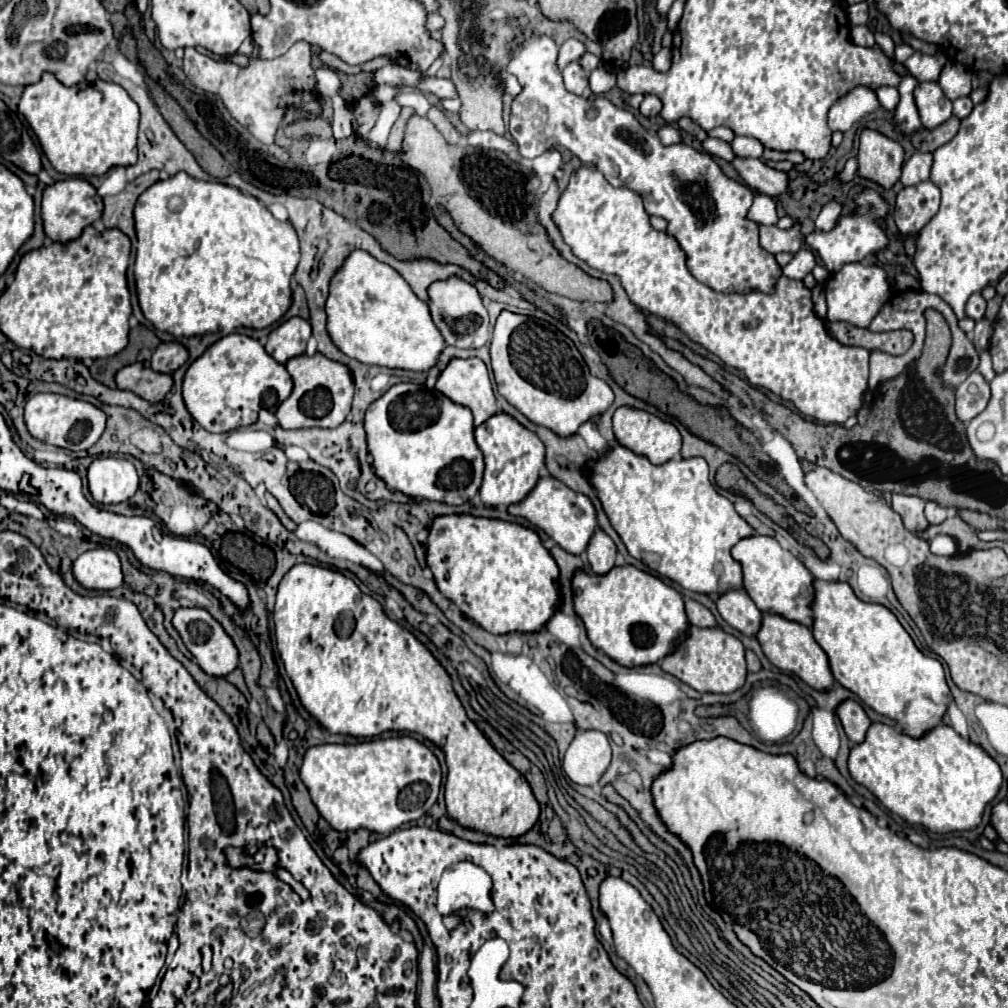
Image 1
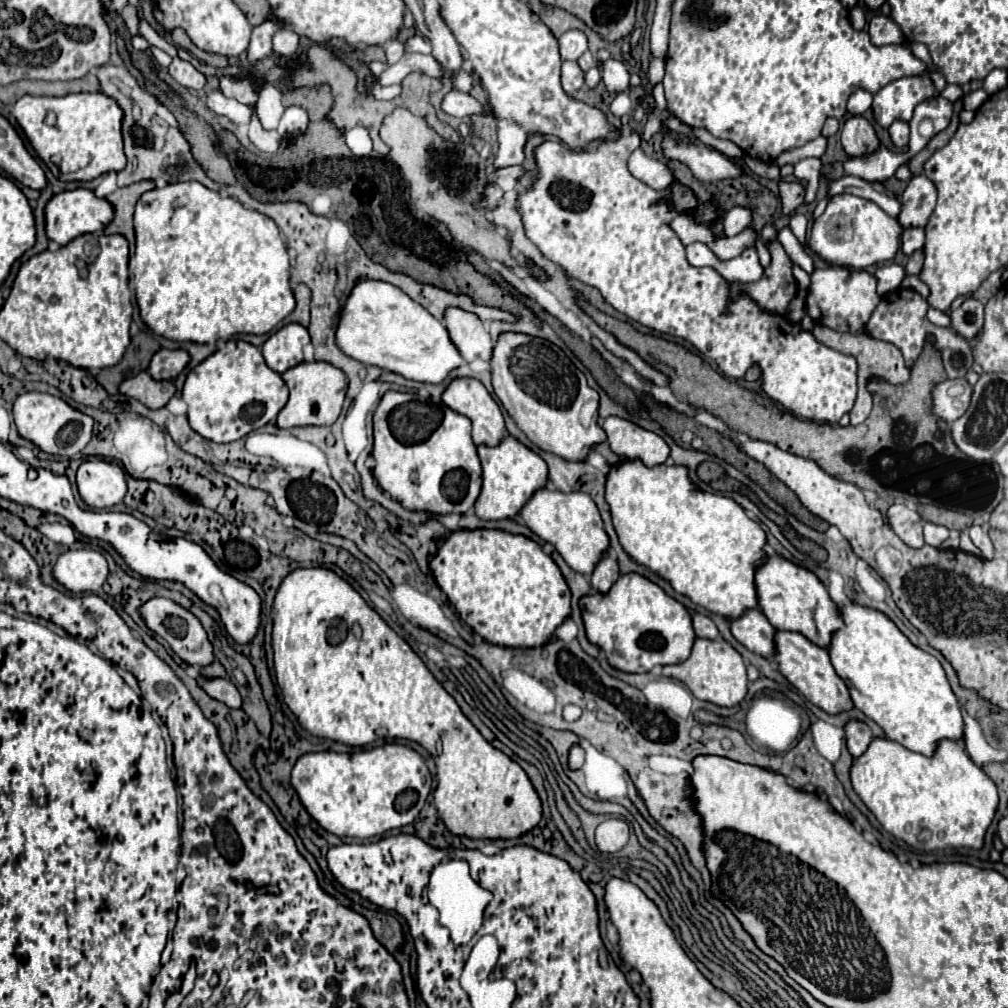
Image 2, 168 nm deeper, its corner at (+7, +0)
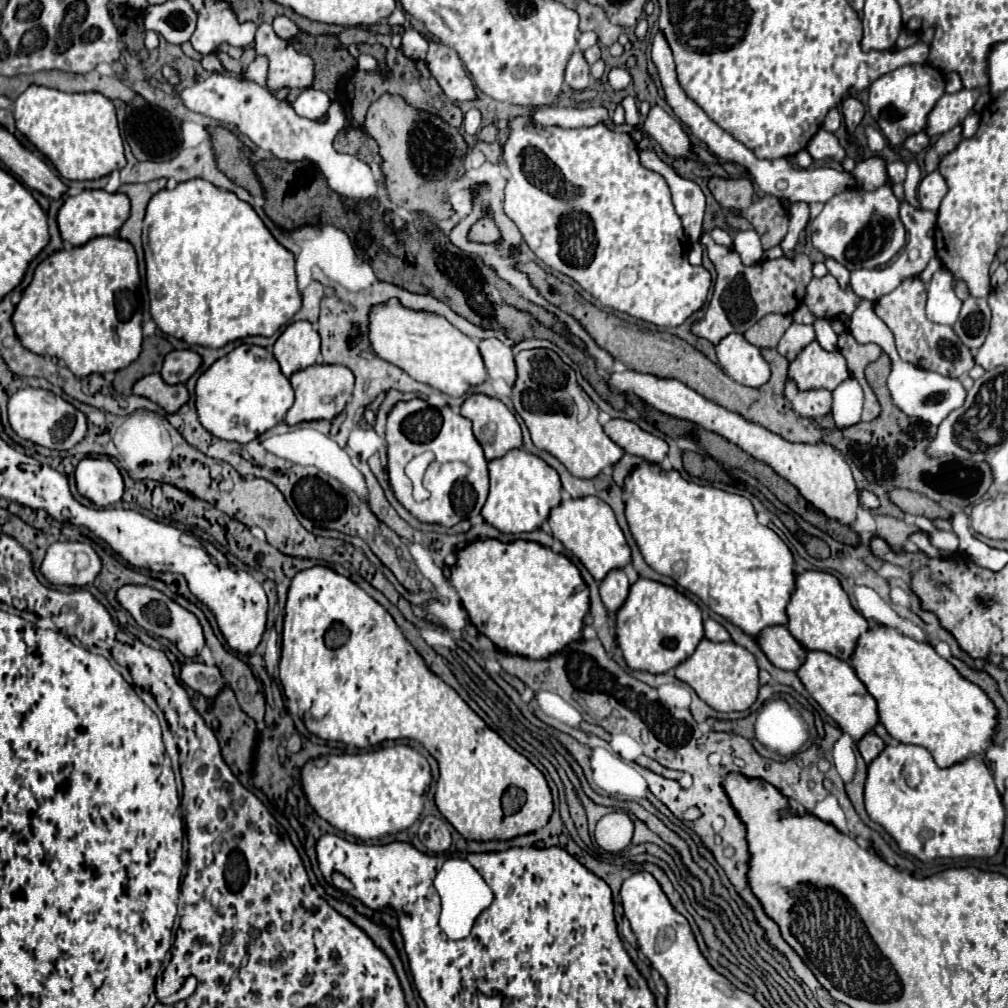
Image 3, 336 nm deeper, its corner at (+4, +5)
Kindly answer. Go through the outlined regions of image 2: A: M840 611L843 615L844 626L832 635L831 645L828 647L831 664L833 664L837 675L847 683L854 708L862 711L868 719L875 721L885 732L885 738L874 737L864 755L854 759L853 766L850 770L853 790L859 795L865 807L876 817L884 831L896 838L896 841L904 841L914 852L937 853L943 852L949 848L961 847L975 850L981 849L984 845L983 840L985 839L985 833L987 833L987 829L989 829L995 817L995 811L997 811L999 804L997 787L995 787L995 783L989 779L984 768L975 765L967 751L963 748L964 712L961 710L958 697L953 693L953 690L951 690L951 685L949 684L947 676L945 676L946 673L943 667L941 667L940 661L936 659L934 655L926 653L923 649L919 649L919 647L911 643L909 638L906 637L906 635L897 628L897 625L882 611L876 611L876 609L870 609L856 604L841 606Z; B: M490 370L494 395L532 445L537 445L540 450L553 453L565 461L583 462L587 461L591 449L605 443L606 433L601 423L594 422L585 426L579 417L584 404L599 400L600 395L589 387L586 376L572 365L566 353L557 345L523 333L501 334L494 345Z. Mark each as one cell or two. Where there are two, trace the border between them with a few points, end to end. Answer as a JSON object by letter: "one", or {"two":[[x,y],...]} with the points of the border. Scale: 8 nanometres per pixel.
{"A":{"two":[[885,738],[896,740],[905,747],[929,757],[944,738],[962,743]]},"B":"one"}

